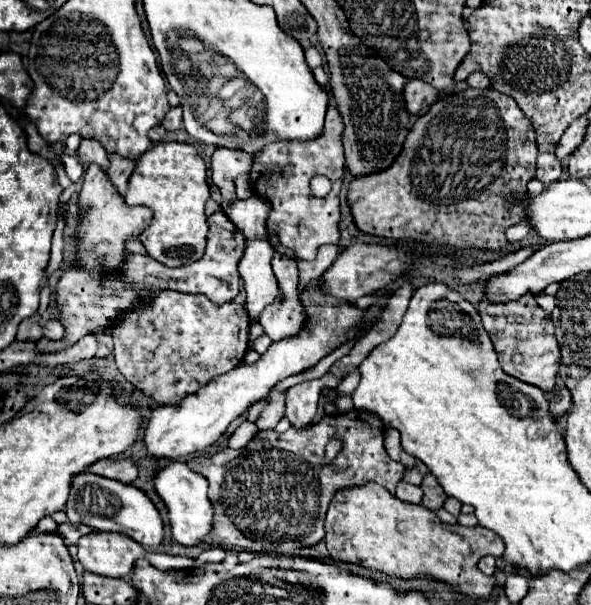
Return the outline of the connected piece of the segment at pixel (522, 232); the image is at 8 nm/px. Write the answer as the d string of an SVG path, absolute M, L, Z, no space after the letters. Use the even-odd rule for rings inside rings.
M521 221L521 223L513 225L513 227L509 227L505 231L505 237L507 237L509 243L517 243L517 241L523 241L529 235L529 231L531 231L531 227L527 227L527 223Z

